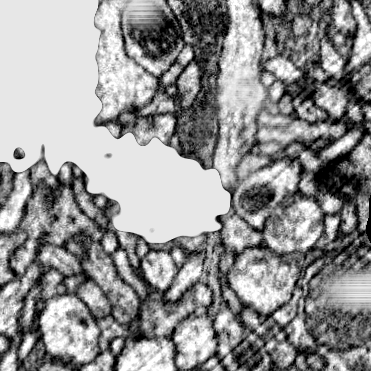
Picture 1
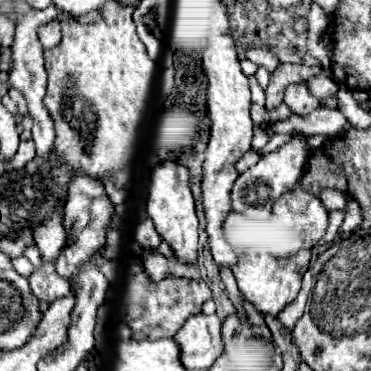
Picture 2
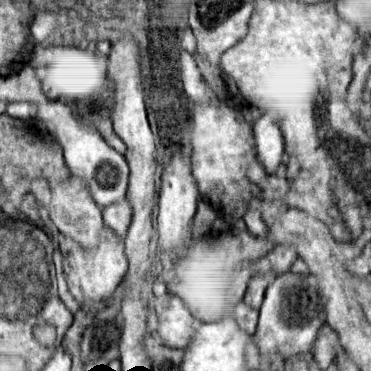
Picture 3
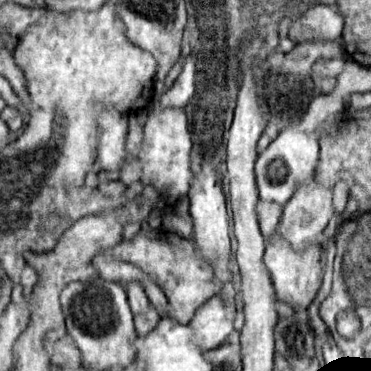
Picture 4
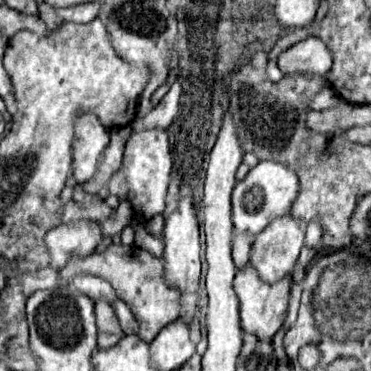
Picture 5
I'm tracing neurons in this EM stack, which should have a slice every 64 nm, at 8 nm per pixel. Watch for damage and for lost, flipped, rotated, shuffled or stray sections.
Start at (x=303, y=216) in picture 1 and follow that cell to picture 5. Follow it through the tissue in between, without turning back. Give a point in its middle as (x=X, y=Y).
(x=274, y=254)

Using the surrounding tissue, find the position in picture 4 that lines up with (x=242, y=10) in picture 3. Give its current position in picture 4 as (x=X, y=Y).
(x=131, y=15)

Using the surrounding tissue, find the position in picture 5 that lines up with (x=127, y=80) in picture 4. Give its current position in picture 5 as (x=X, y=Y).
(x=113, y=94)

